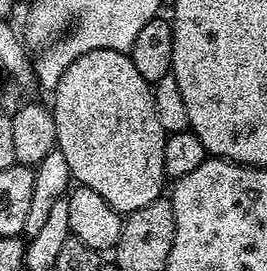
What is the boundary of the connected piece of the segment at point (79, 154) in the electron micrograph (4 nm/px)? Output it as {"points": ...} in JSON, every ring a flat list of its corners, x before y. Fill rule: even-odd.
{"points":[[90,50,74,58,74,62,66,66,53,96,56,97,50,100,50,107,56,127,56,148,62,154,77,185,102,194,102,198,106,198,106,202,110,202,110,206,114,206,114,210,121,214,141,210,162,196,166,188,166,133,154,110,153,85,146,78,142,78,142,74,138,74,129,53,118,50]]}

